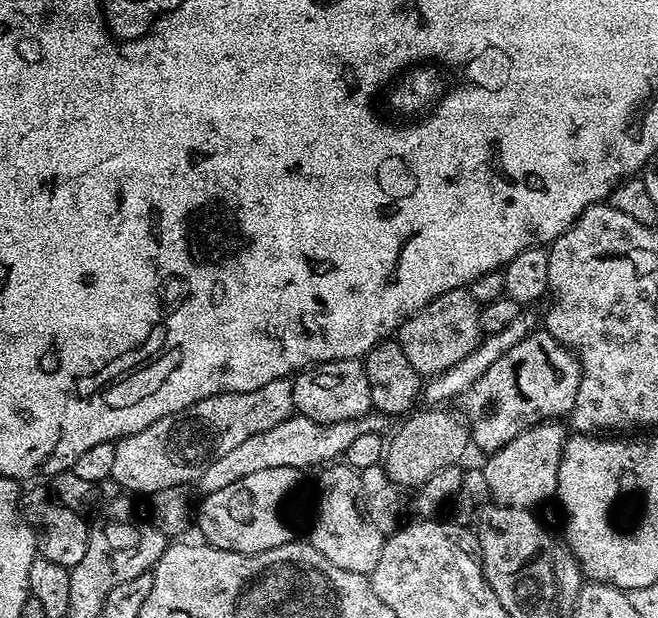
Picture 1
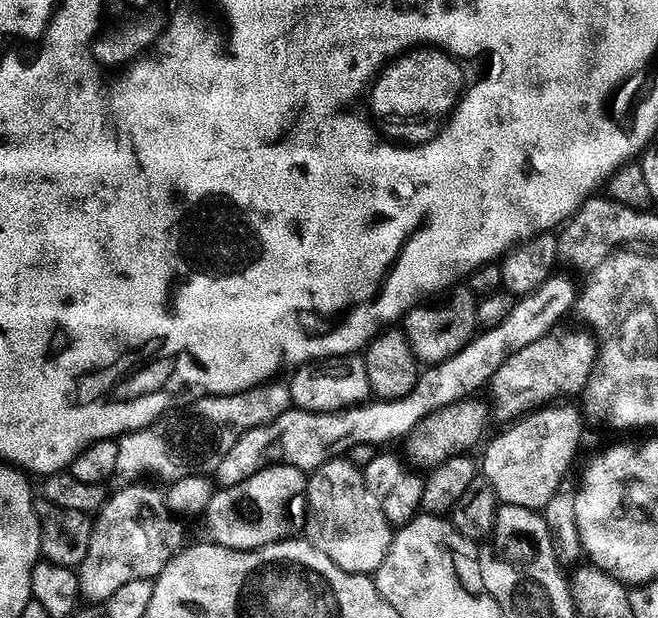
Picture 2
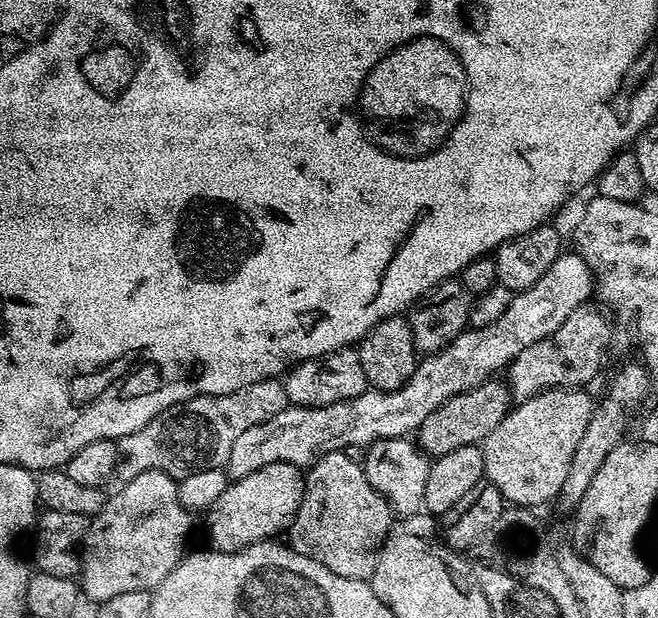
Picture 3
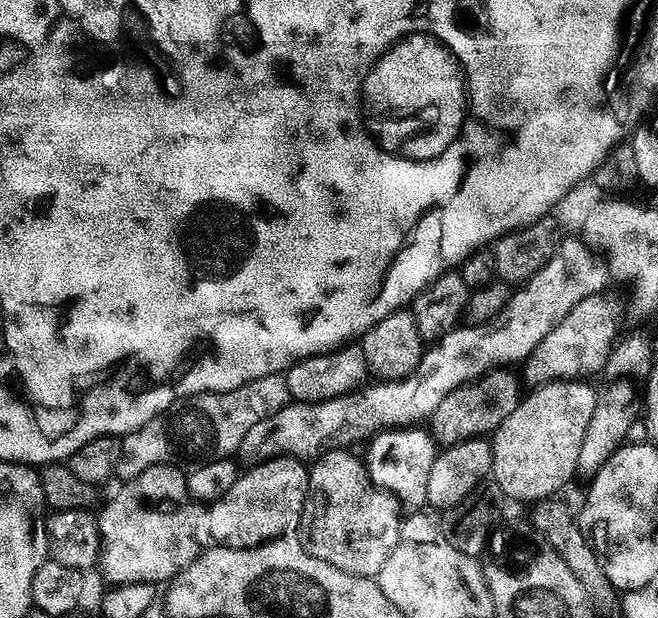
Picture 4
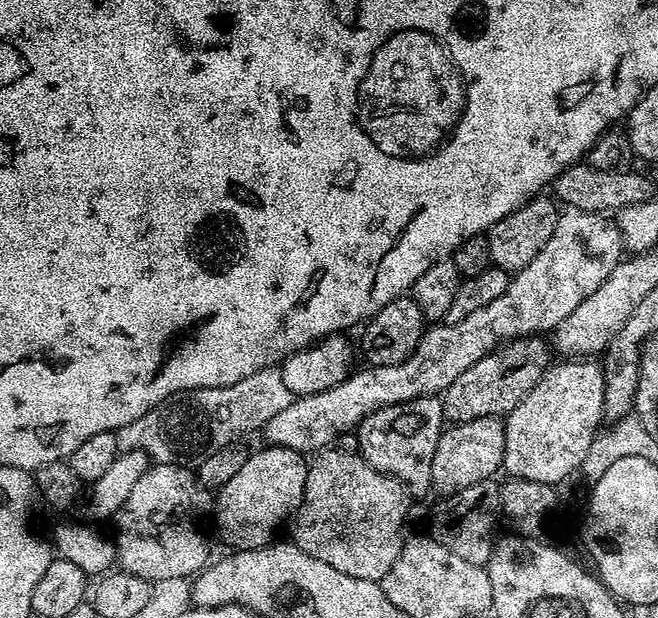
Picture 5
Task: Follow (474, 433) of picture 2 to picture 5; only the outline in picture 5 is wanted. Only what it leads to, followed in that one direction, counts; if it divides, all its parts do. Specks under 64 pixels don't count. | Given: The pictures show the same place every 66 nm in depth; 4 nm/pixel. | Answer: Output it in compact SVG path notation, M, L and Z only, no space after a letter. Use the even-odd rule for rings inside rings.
M521 338L505 343L496 351L486 354L470 370L458 374L454 382L444 389L442 403L444 419L452 424L465 424L478 418L507 417L508 413L534 390L534 386L550 367L548 348L540 338Z

